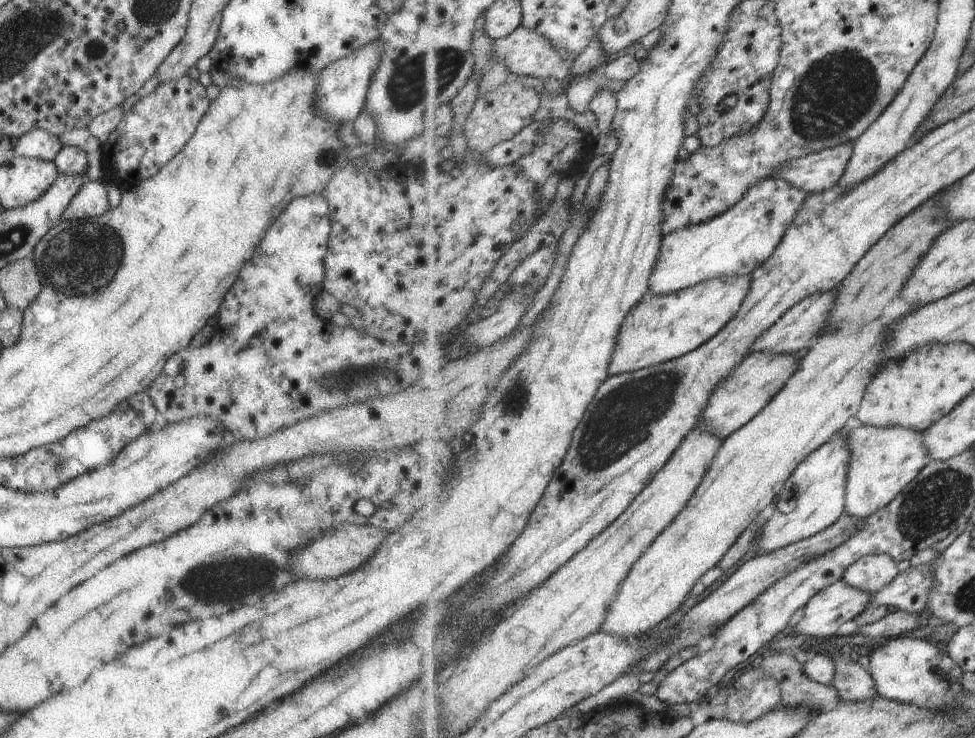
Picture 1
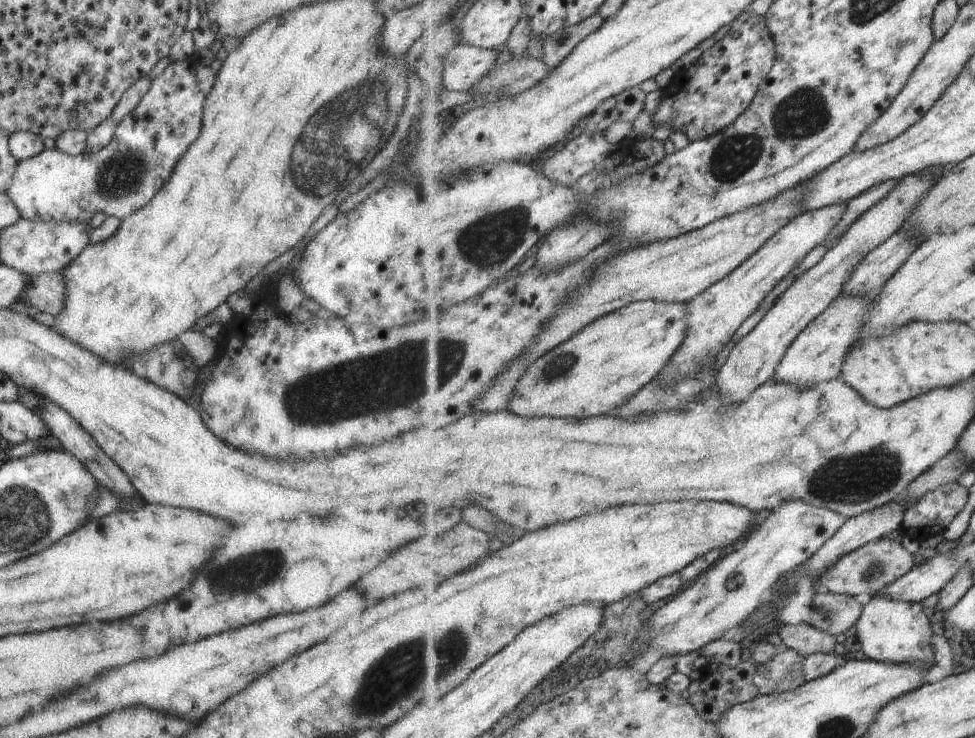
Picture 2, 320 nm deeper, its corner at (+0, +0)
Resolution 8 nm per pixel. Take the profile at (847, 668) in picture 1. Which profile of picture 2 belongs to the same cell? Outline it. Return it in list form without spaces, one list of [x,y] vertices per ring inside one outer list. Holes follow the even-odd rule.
[[[809,624],[782,625],[777,632],[786,649],[799,652],[801,656],[809,657],[815,654],[834,654],[837,668],[845,666],[846,660],[833,652],[837,644],[837,635],[831,636],[827,632],[820,632]]]

